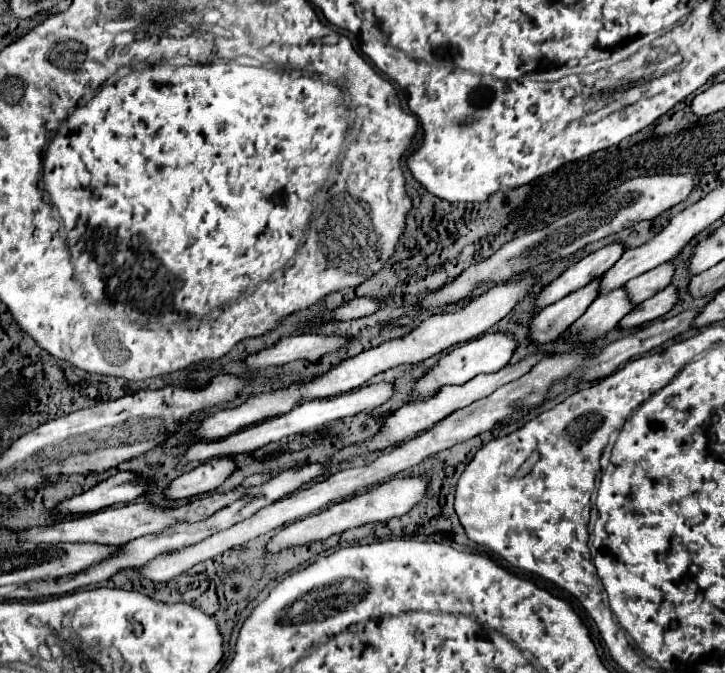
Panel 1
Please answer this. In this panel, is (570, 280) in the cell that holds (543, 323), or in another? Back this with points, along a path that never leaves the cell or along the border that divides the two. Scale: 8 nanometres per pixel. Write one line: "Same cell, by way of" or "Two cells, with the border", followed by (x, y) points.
Two cells, with the border (538, 310), (561, 300), (570, 292), (578, 290), (578, 288), (583, 288), (588, 282), (602, 277)

